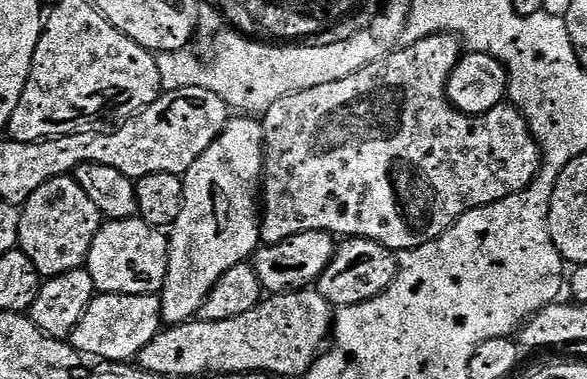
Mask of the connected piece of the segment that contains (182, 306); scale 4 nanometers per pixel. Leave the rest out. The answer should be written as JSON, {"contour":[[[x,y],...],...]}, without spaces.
{"contour":[[[237,115],[230,120],[215,143],[195,159],[185,174],[185,198],[179,219],[171,226],[169,238],[169,266],[165,286],[161,288],[161,318],[166,326],[181,325],[192,320],[199,312],[215,283],[231,267],[248,262],[259,248],[259,186],[263,181],[263,154],[265,127],[260,120],[249,115]]]}

